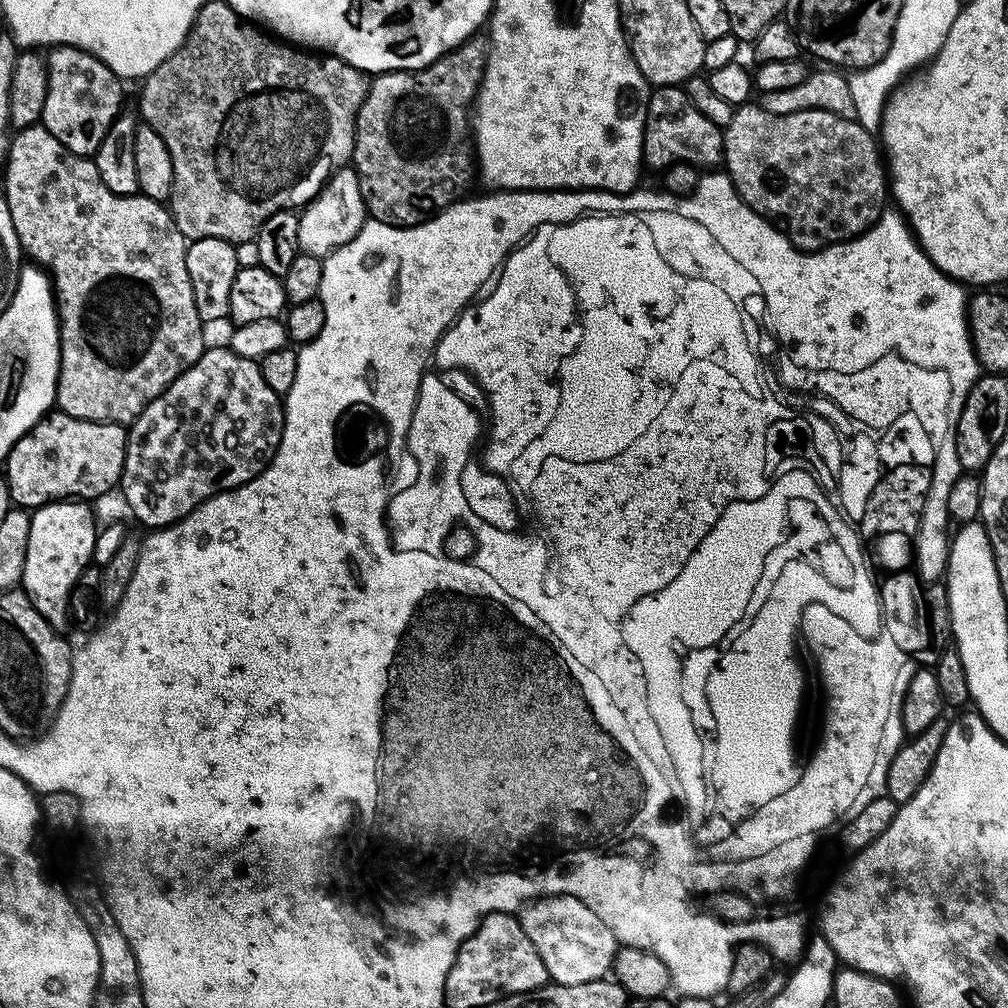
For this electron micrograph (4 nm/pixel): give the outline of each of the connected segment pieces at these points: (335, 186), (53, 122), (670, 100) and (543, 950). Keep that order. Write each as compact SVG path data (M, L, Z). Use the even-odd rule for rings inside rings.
M345 166L333 172L315 200L299 213L299 217L298 242L301 252L309 252L311 256L323 258L335 248L342 248L346 242L350 242L350 238L358 234L366 219L360 178L355 168Z
M62 44L47 53L48 93L42 123L66 150L79 156L95 157L106 130L120 115L124 104L124 88L121 77L110 70L96 56L86 50ZM121 84L121 85L120 85ZM124 104L124 105L123 105Z
M674 84L656 86L648 93L648 113L644 123L644 159L643 163L648 164L657 170L669 168L672 164L695 164L697 169L712 170L724 159L724 134L706 114L701 114L690 102L687 91L683 87Z
M545 896L537 899L531 908L532 941L546 966L551 983L575 986L577 982L605 979L611 973L618 933L587 899L579 896Z

